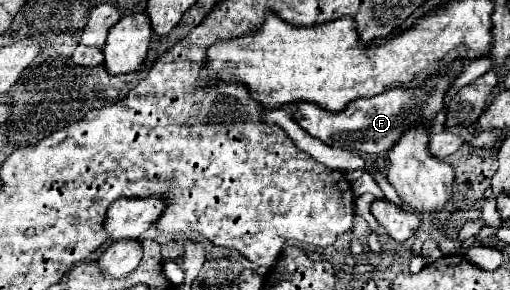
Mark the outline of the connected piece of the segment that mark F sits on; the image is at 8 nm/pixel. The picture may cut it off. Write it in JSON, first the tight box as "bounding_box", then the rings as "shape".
{"bounding_box":[291,58,467,156],"shape":[[[465,58],[453,60],[451,64],[441,66],[437,74],[431,74],[419,88],[391,88],[373,98],[353,100],[341,112],[329,112],[317,104],[299,102],[297,106],[291,108],[291,116],[311,136],[323,140],[329,146],[381,156],[389,148],[393,148],[399,142],[399,138],[403,138],[405,132],[409,132],[409,128],[415,128],[419,124],[429,124],[435,120],[435,116],[443,110],[443,100],[447,90],[453,86],[455,78],[465,70],[465,66],[467,66]]]}

